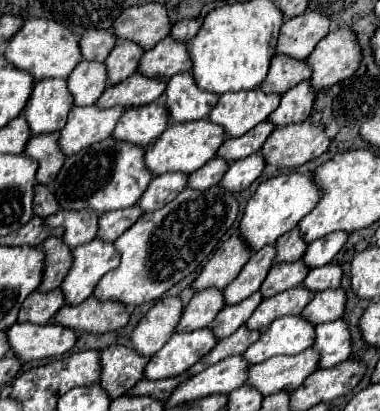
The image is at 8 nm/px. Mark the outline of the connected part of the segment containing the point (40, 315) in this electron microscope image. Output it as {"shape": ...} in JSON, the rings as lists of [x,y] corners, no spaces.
{"shape":[[[52,290],[52,292],[32,292],[28,300],[22,304],[18,322],[34,322],[34,324],[48,324],[54,314],[64,306],[64,294],[62,290]]]}

